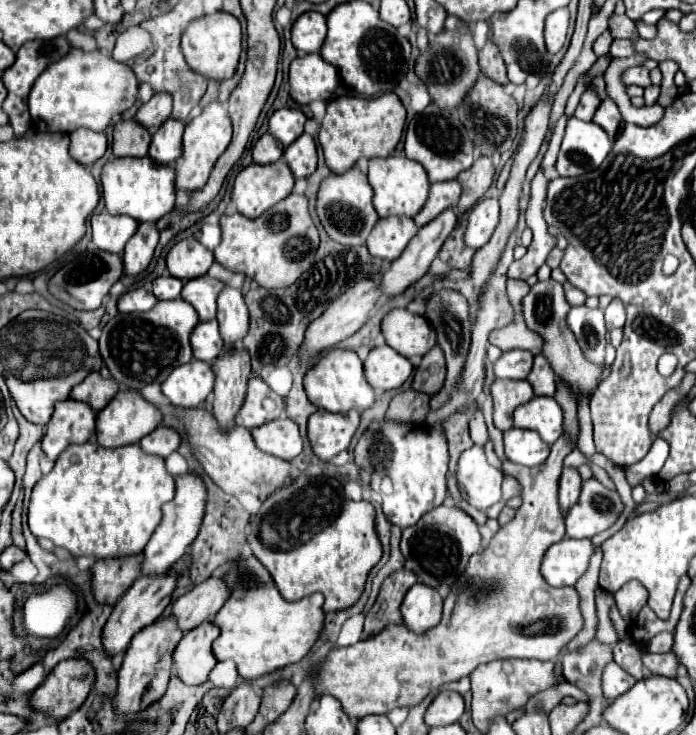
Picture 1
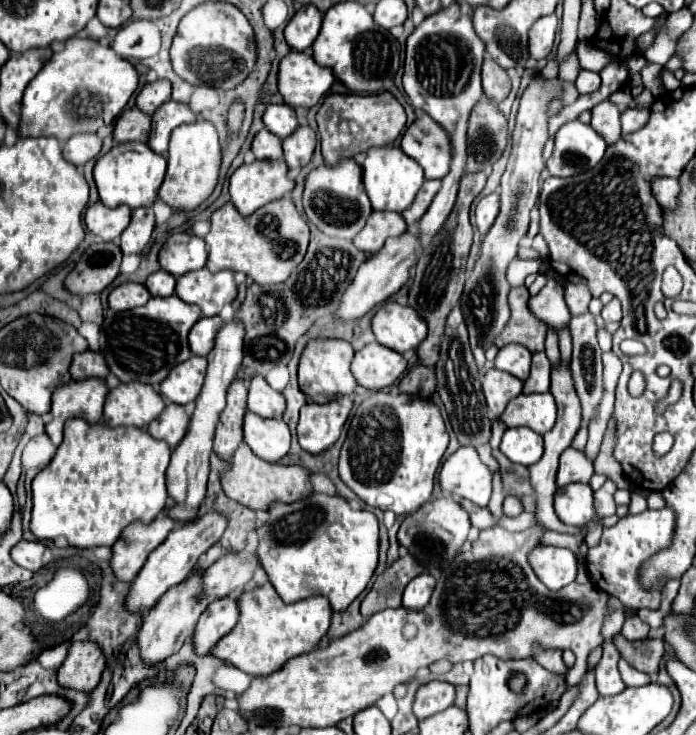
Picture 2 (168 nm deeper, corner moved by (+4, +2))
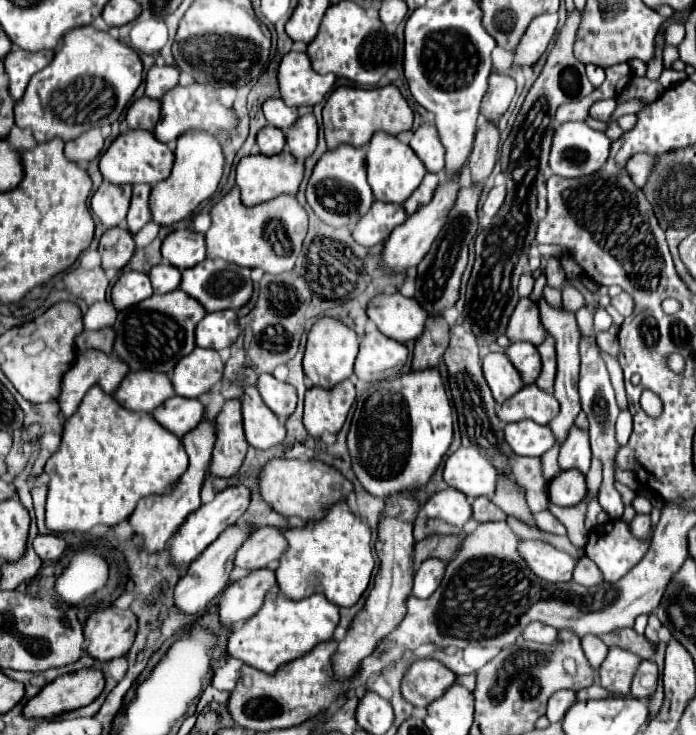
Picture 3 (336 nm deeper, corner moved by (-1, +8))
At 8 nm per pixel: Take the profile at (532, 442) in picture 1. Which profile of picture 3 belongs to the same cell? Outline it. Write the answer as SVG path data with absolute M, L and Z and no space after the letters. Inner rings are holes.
M517 421L503 427L505 441L517 455L541 457L555 443L553 431L547 425L537 425L535 421Z

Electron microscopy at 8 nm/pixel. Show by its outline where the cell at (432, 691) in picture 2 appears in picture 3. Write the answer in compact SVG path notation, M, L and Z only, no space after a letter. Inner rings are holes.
M419 659L413 661L403 679L401 679L401 695L415 707L427 707L433 699L443 695L443 691L453 685L455 673L447 669L437 659Z

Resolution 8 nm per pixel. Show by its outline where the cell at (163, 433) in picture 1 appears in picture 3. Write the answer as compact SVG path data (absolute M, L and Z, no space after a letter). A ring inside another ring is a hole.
M173 395L153 411L155 419L177 437L183 437L193 427L197 427L199 421L203 419L203 413L205 407L201 405L199 399L187 399L179 395Z

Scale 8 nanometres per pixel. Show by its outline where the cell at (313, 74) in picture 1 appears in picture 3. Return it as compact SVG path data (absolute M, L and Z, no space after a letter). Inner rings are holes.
M289 51L279 65L279 91L289 107L317 105L325 99L335 83L335 75L319 75L313 71L307 53Z

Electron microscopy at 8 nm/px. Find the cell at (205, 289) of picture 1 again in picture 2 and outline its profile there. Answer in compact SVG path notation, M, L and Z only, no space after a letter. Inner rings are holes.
M206 267L182 275L176 281L176 295L200 307L204 317L214 317L220 309L236 297L236 283L232 271L210 273Z

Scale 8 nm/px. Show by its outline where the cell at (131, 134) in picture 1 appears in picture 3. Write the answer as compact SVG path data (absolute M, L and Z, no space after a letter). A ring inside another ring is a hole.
M141 97L133 101L131 107L127 109L127 123L131 129L153 131L153 127L157 125L159 113L161 113L161 103L157 99Z

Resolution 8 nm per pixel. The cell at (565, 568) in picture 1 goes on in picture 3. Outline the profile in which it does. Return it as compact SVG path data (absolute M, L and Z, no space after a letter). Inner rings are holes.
M525 539L519 541L517 551L539 579L545 579L549 583L571 581L575 561L553 545L539 539Z

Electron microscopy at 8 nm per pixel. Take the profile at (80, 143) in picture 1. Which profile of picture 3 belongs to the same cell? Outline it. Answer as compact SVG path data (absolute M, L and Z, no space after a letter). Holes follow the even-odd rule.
M99 129L85 131L85 135L79 135L77 139L65 143L65 155L75 163L93 161L103 151L103 135Z

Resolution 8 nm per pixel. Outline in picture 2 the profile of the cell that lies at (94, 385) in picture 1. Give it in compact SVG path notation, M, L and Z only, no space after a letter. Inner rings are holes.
M84 351L78 353L70 365L70 375L74 381L84 381L84 379L106 379L108 377L108 367L106 361L100 353Z

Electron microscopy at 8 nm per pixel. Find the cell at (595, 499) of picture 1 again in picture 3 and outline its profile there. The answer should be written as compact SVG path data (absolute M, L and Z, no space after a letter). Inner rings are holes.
M577 469L559 471L549 483L547 483L547 497L551 503L561 507L571 507L583 501L587 495L585 475Z

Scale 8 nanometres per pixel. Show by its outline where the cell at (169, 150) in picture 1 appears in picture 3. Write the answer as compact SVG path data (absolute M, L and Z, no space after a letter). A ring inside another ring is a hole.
M193 83L193 85L177 85L171 91L167 91L161 99L161 119L155 127L155 137L161 143L171 145L173 141L177 141L177 137L181 137L183 133L191 131L191 129L199 129L199 131L229 131L233 127L237 127L239 117L235 115L233 109L223 107L213 95L213 87L209 83L201 85L201 83Z

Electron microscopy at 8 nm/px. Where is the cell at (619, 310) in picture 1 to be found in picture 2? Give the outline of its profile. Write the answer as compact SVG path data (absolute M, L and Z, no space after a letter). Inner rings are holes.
M614 297L608 305L604 305L602 309L602 319L608 321L620 321L622 319L622 309L620 309L620 301Z

